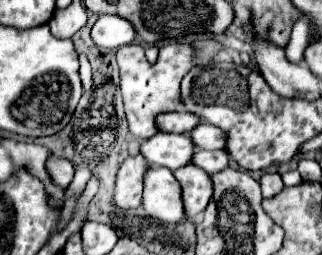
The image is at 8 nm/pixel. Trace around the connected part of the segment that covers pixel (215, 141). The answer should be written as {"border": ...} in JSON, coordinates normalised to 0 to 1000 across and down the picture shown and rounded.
{"border":[[[621,478],[609,502],[596,502],[596,518],[578,518],[590,533],[590,549],[602,557],[609,580],[640,580],[640,588],[677,588],[702,573],[702,518],[689,518],[683,502],[646,486],[646,478]]]}

